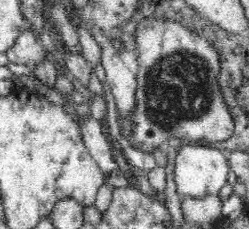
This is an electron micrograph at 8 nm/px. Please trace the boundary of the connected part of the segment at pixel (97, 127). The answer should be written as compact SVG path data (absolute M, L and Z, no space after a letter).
M81 116L76 124L80 128L81 138L83 138L88 153L98 164L102 174L109 176L113 172L120 172L119 165L113 159L110 142L106 140L106 136L102 132L102 126L93 118L86 118L86 116L83 118Z

